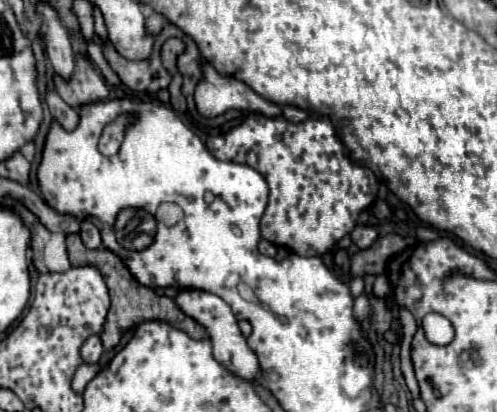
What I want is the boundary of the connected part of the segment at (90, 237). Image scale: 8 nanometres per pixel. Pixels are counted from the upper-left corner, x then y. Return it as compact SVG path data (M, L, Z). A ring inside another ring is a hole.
M82 220L80 222L80 238L82 238L86 248L100 248L102 246L100 232L98 232L98 228L90 220Z

